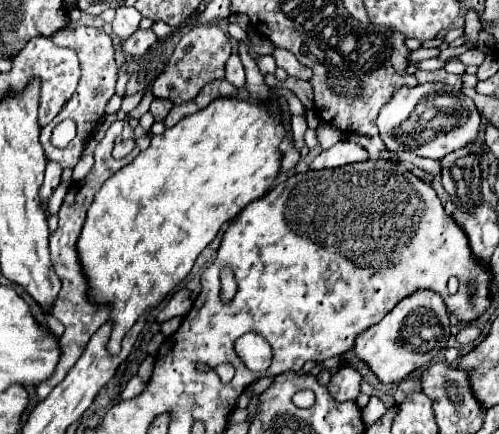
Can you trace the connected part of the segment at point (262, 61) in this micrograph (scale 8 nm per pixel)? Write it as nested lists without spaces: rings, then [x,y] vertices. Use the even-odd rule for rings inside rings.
[[[258,55],[258,57],[256,57],[256,63],[258,63],[258,67],[260,67],[260,71],[262,71],[264,75],[276,71],[276,61],[272,59],[272,55]]]

